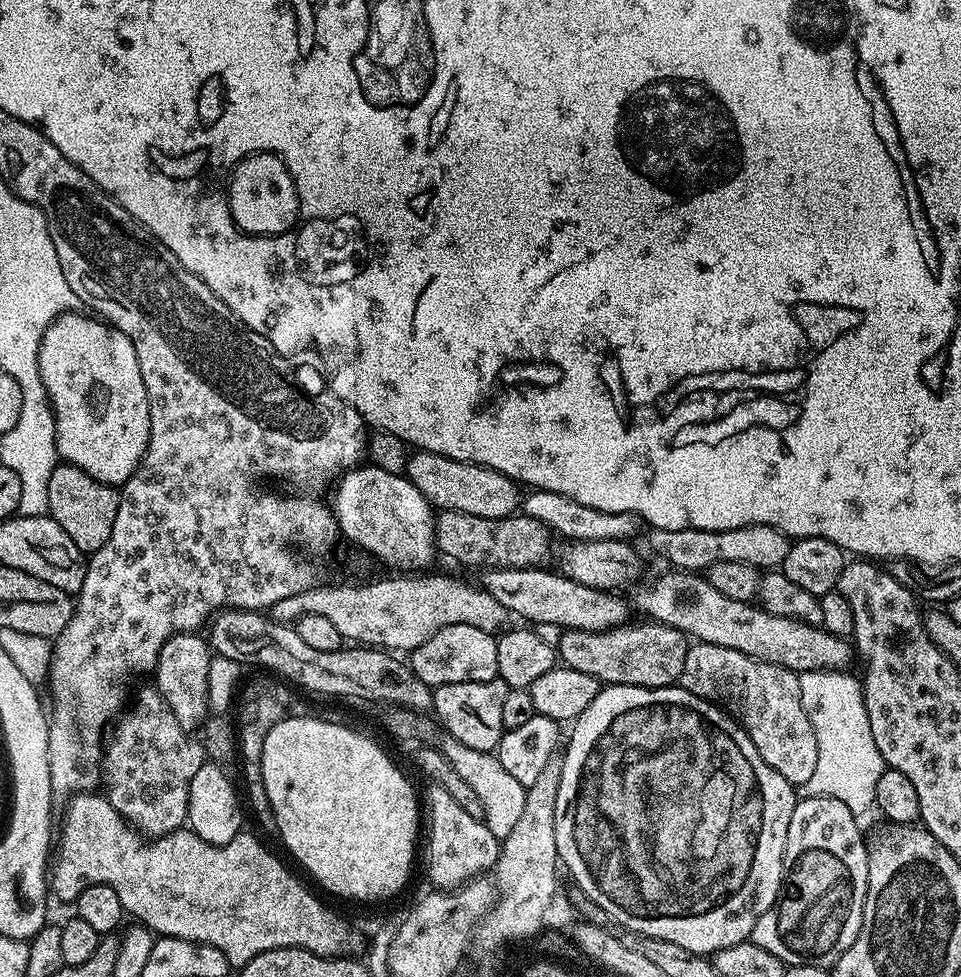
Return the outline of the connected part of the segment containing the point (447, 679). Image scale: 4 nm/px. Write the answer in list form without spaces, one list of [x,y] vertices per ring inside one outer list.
[[[469,624],[446,626],[435,632],[429,640],[422,642],[422,646],[412,649],[410,667],[412,673],[422,678],[422,682],[426,682],[433,690],[443,684],[454,682],[486,682],[497,679],[496,636]]]

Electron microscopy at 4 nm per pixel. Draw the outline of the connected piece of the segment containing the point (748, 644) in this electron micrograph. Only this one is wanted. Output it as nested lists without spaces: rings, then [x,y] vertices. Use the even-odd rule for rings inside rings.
[[[683,570],[667,571],[653,580],[645,579],[631,589],[631,607],[645,612],[649,621],[674,626],[701,644],[726,646],[755,660],[789,668],[797,674],[844,670],[854,660],[853,645],[843,636],[830,634],[823,626],[775,616],[755,603],[726,598],[726,594],[714,590],[703,575]]]

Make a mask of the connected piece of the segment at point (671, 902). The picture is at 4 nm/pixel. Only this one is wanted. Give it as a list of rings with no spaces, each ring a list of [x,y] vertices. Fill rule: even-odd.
[[[673,686],[668,689],[667,694],[654,698],[653,705],[646,705],[646,714],[644,716],[632,716],[629,713],[622,714],[610,725],[596,746],[610,746],[610,750],[602,750],[602,752],[606,752],[606,754],[612,756],[612,758],[594,758],[596,762],[628,762],[628,764],[636,764],[636,774],[624,774],[620,778],[620,782],[618,782],[618,790],[614,790],[614,784],[612,784],[612,788],[606,788],[606,792],[602,794],[602,796],[612,796],[610,802],[614,800],[610,806],[602,806],[602,808],[610,808],[610,810],[606,810],[606,814],[614,822],[618,822],[622,828],[626,828],[624,850],[628,852],[628,856],[622,858],[624,864],[626,864],[622,870],[620,868],[618,870],[598,870],[598,874],[602,874],[602,878],[604,878],[602,882],[596,882],[596,885],[600,887],[604,895],[603,915],[613,916],[617,920],[615,923],[619,927],[627,928],[630,932],[637,932],[643,936],[658,938],[659,940],[669,940],[670,942],[674,942],[674,946],[682,946],[682,950],[690,950],[697,954],[711,954],[722,950],[726,946],[745,943],[751,937],[748,935],[751,934],[752,929],[758,924],[757,915],[753,911],[748,910],[748,918],[739,917],[738,920],[732,918],[730,924],[728,924],[728,920],[722,914],[714,914],[714,918],[708,918],[708,914],[710,914],[710,910],[725,907],[728,899],[732,900],[735,897],[739,881],[743,880],[746,871],[752,868],[749,859],[751,855],[752,830],[743,828],[742,826],[732,826],[727,830],[718,831],[718,822],[723,820],[723,818],[743,815],[745,819],[754,821],[759,815],[759,798],[744,798],[746,794],[755,794],[754,782],[742,782],[742,780],[754,780],[756,776],[763,775],[764,759],[758,754],[754,742],[750,742],[747,732],[728,715],[727,711],[721,710],[717,705],[710,703],[709,700],[703,700],[694,694],[690,694],[682,687]],[[666,746],[688,746],[690,752],[684,754],[684,764],[680,764],[680,760],[674,760],[672,754],[666,754],[664,752]],[[694,746],[696,746],[696,750],[698,750],[698,746],[704,746],[706,750],[708,750],[708,746],[714,746],[714,752],[710,752],[710,750],[708,752],[694,752]],[[644,750],[648,754],[652,754],[654,758],[650,760],[648,754],[644,756]]]

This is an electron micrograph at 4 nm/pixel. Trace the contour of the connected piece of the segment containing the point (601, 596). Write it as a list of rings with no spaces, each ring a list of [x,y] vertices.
[[[537,566],[534,568],[493,568],[483,573],[482,587],[503,606],[513,617],[521,616],[521,621],[536,624],[557,624],[560,630],[577,628],[587,632],[601,632],[618,627],[619,624],[629,623],[630,604],[623,595],[615,591],[603,592],[590,586],[582,586],[578,582],[563,576],[556,570],[547,572],[547,567]]]

